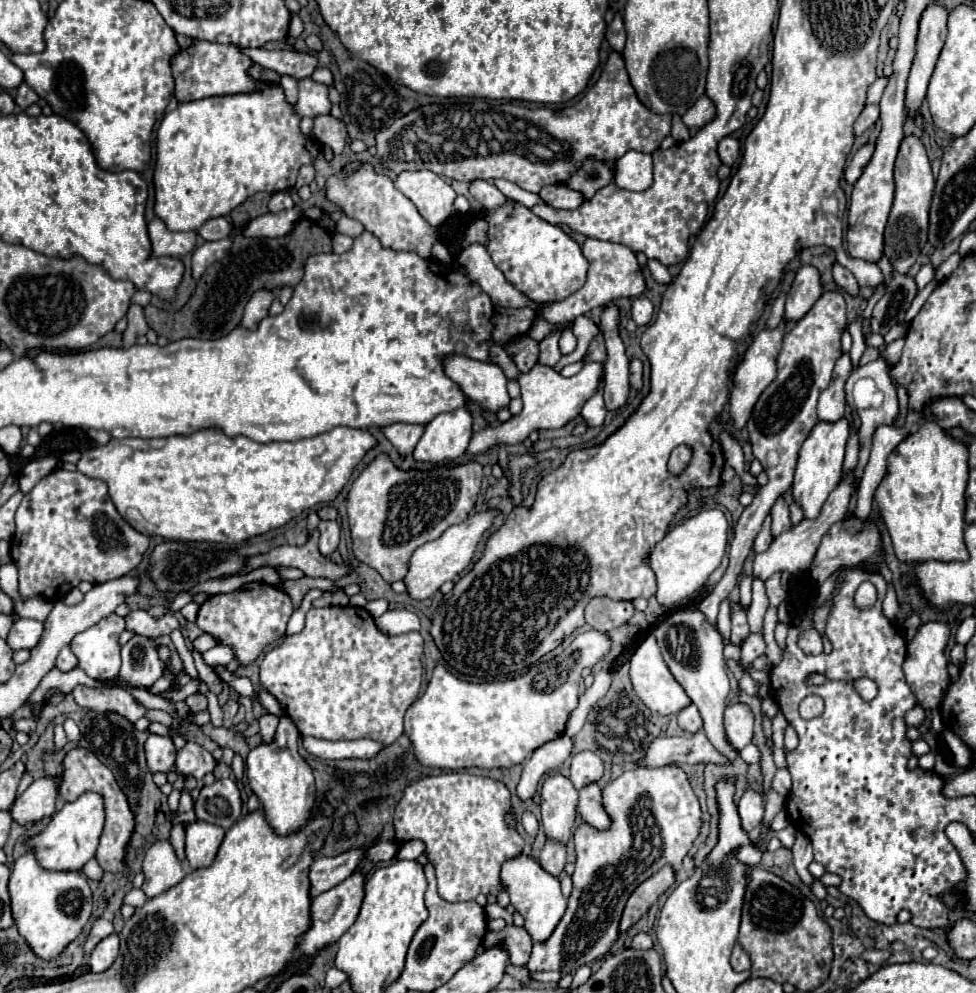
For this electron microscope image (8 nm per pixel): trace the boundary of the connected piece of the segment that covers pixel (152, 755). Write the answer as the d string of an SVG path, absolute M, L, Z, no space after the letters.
M149 735L145 743L145 753L147 753L147 765L151 773L169 773L175 765L175 747L171 737L161 737L161 735Z

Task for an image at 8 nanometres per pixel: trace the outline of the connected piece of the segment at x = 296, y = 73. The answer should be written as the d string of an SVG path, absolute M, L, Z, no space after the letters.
M239 47L241 53L249 55L253 63L259 63L261 67L275 69L279 75L289 75L297 81L309 77L315 71L317 57L305 55L299 51L267 51L267 49L251 49L251 47Z

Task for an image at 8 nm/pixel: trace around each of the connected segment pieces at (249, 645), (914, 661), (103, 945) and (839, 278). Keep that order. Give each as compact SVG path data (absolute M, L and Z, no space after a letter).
M251 583L227 595L207 597L207 601L199 607L197 625L205 633L215 635L223 645L231 645L241 665L247 665L253 663L269 643L275 643L285 635L291 613L291 599L285 591L267 583Z
M929 621L917 627L915 637L911 639L909 647L909 655L903 663L903 671L905 671L905 679L909 683L909 687L913 689L919 705L927 711L931 709L939 709L939 705L943 703L943 695L949 687L949 671L947 671L947 657L945 657L945 647L949 641L951 629L947 621Z
M111 933L109 937L105 937L103 941L97 943L97 947L91 953L91 961L89 967L93 973L101 973L105 969L109 969L113 965L113 961L119 955L119 935Z
M833 263L833 277L835 277L835 283L841 289L845 289L845 291L849 291L853 295L859 293L859 283L855 281L853 273L849 269L845 269L841 263Z

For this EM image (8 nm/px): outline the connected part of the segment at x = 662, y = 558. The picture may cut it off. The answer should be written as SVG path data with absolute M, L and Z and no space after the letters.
M705 509L685 523L673 527L649 553L647 565L657 577L657 601L665 607L675 607L697 593L709 575L721 565L727 547L727 519L719 509Z

